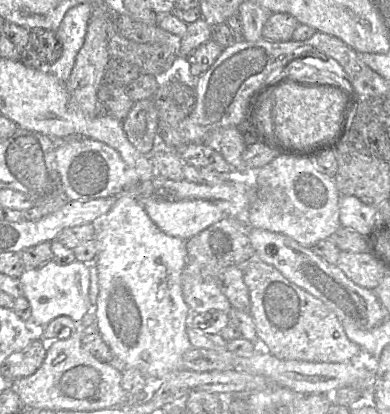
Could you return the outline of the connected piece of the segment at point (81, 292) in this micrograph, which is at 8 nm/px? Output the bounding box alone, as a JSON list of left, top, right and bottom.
[20,260,90,328]

